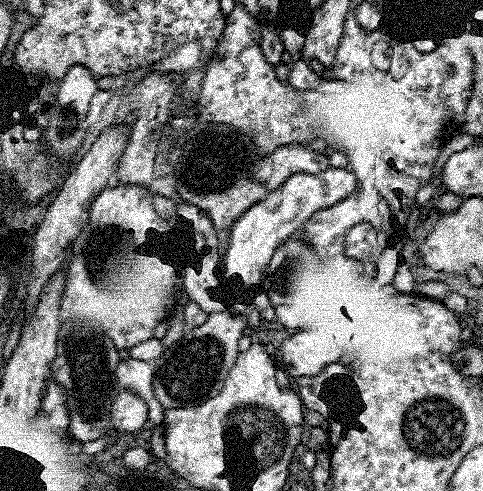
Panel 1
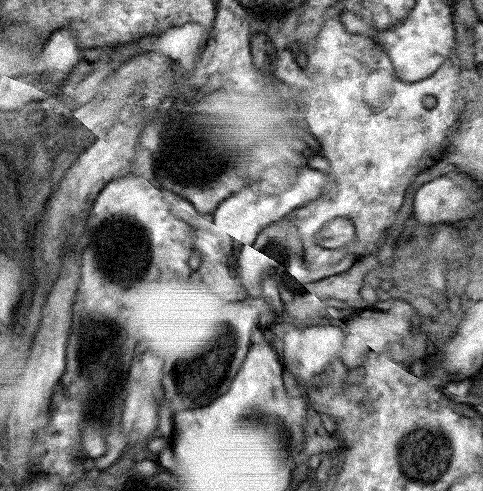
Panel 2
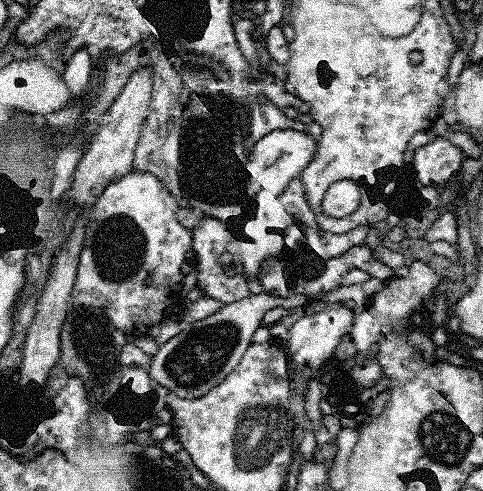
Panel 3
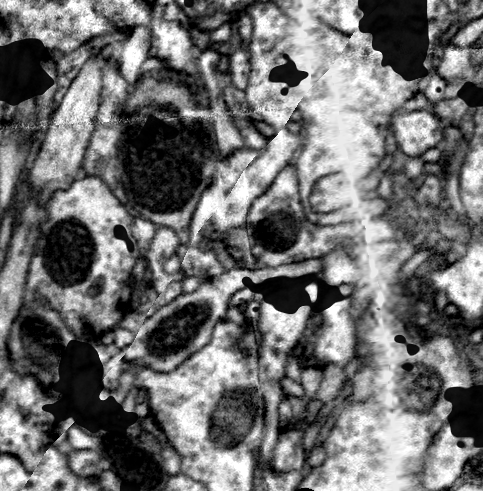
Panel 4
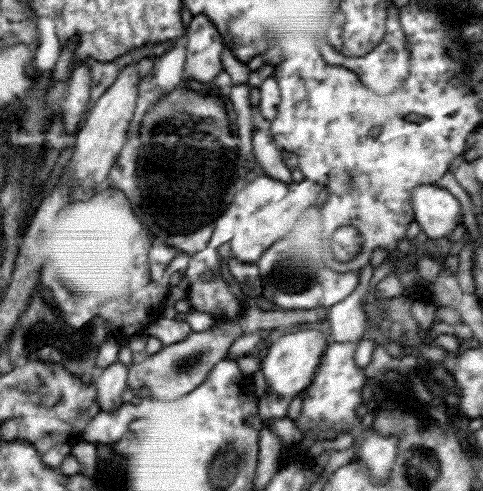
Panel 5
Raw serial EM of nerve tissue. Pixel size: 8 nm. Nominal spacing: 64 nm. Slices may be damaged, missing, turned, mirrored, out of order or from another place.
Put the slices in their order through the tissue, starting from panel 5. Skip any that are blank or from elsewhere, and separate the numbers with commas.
5, 4, 3, 2, 1

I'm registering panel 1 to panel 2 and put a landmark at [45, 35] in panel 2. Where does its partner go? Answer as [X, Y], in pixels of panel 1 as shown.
[63, 69]

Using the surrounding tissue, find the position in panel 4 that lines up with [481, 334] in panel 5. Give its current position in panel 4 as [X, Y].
[468, 248]

